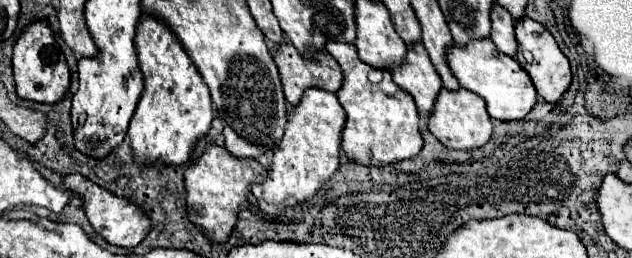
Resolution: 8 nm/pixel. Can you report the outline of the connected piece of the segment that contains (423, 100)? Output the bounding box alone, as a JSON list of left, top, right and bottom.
[392,43,442,121]

